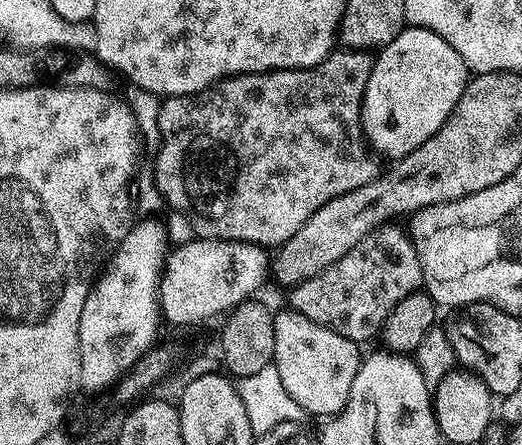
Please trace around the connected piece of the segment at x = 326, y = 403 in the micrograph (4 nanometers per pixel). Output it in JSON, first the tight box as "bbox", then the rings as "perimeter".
{"bbox":[273,308,363,416],"perimeter":[[[285,308],[283,312],[274,313],[275,352],[273,366],[278,370],[278,377],[283,380],[283,388],[291,392],[291,400],[305,409],[306,415],[325,414],[332,416],[339,413],[347,404],[347,396],[351,396],[351,383],[355,380],[355,372],[359,372],[363,350],[358,343],[347,340],[347,336],[339,336],[339,332],[331,332],[331,328],[323,328],[302,314],[294,314]]]}

